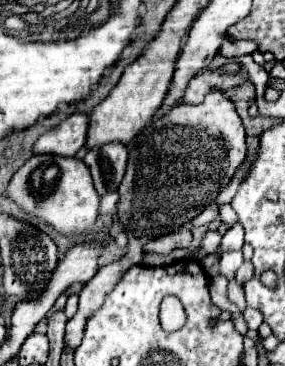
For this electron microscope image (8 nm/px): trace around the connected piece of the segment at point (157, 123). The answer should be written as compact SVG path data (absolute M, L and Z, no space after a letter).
M211 91L201 105L187 105L187 103L175 105L167 115L153 119L133 139L133 143L127 145L127 149L129 149L127 173L119 185L119 203L117 203L119 223L123 225L125 235L129 239L127 253L117 263L109 263L107 267L103 267L97 273L97 277L81 289L79 311L75 313L73 319L67 321L67 327L65 327L65 349L75 349L81 343L85 319L95 311L95 307L101 307L101 299L105 299L105 291L113 289L113 283L117 281L117 277L121 277L129 267L143 263L141 259L143 245L151 239L173 233L181 229L183 225L187 225L189 221L193 221L207 205L211 205L217 199L221 189L229 185L231 177L241 167L241 163L245 161L245 153L247 153L245 129L241 125L241 119L235 113L233 103L221 91Z

